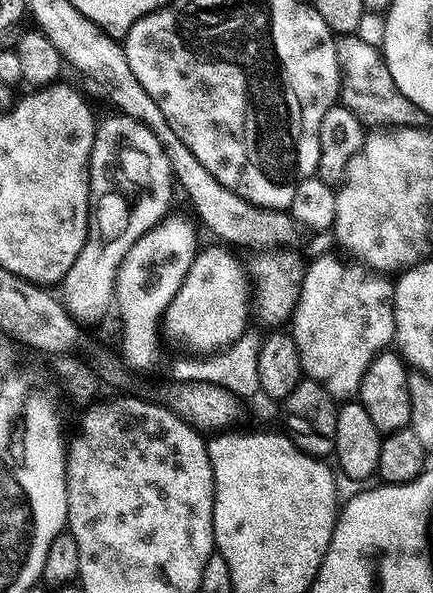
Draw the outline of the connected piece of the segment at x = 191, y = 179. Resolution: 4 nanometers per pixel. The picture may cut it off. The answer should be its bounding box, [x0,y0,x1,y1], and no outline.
[159,130,299,252]

